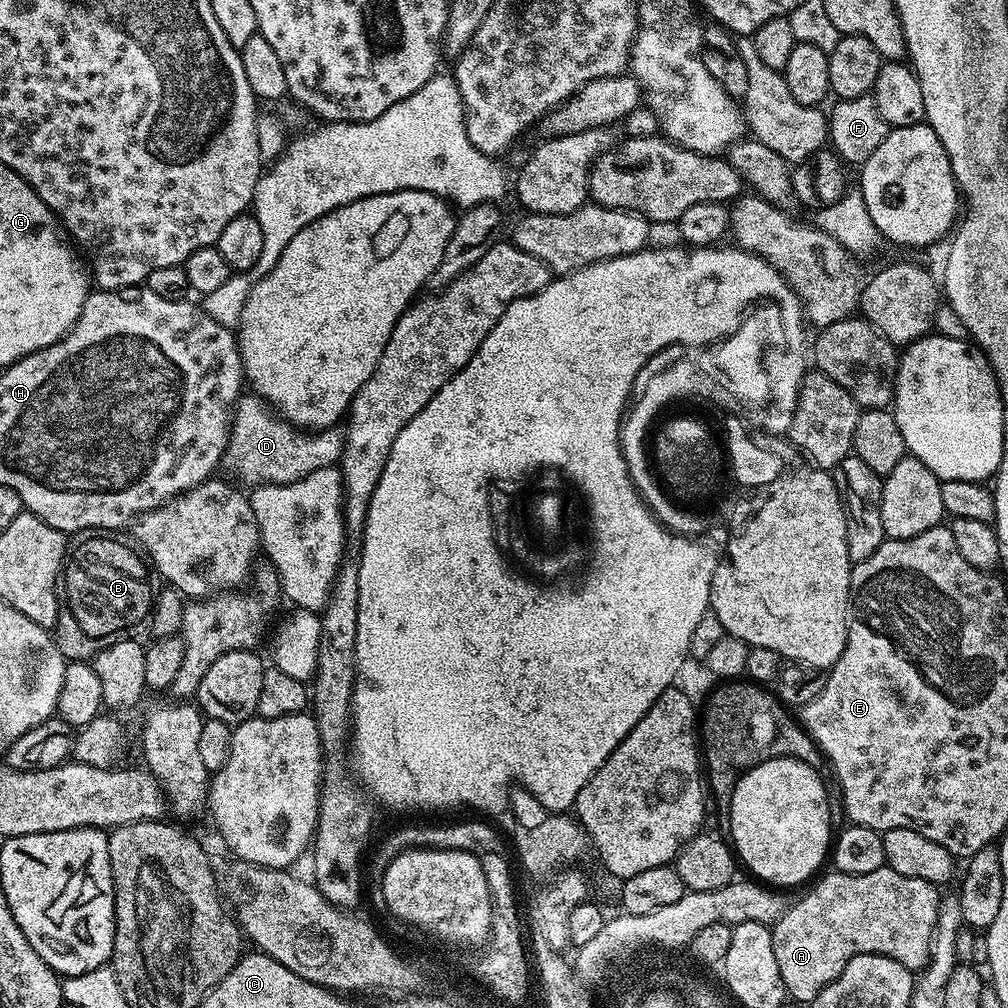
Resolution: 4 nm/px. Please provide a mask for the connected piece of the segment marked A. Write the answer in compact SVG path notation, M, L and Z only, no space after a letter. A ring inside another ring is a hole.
M887 866L870 870L870 874L846 874L835 870L829 872L829 876L821 875L811 885L813 888L797 904L793 903L786 909L780 920L771 925L778 974L782 974L784 991L791 999L793 996L798 1003L810 1006L821 990L834 982L834 978L838 978L842 970L846 970L850 958L862 954L889 956L894 958L894 962L902 962L902 966L906 966L914 974L928 967L928 961L932 959L932 941L942 916L941 889L937 885L922 878L898 874L898 870Z

